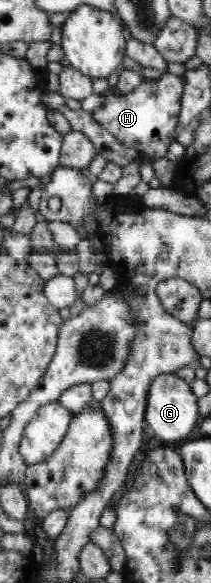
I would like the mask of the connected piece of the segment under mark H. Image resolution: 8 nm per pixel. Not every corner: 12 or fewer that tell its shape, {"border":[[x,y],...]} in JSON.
{"border":[[179,75],[99,96],[93,120],[153,161],[176,131]]}

